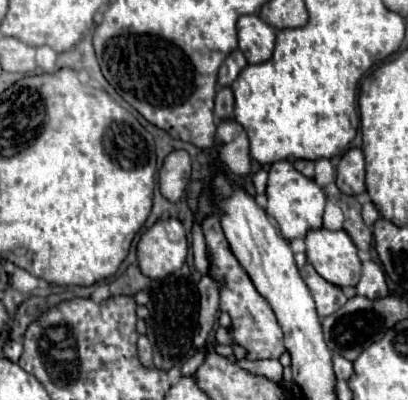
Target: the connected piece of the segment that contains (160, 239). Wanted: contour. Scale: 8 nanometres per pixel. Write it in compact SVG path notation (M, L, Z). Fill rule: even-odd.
M169 217L149 227L137 243L137 261L149 279L165 279L181 269L187 257L187 235L179 219Z

